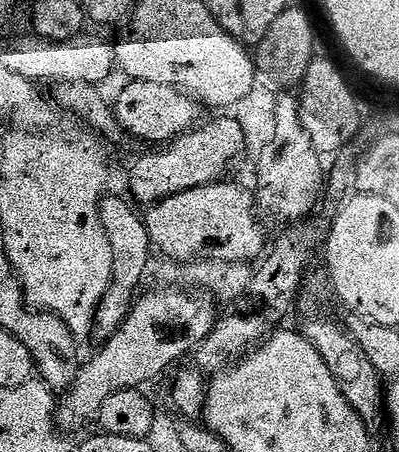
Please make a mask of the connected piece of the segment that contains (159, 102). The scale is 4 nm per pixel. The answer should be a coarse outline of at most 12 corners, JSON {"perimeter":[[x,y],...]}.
{"perimeter":[[134,79],[113,111],[128,136],[164,145],[198,126],[194,96]]}

